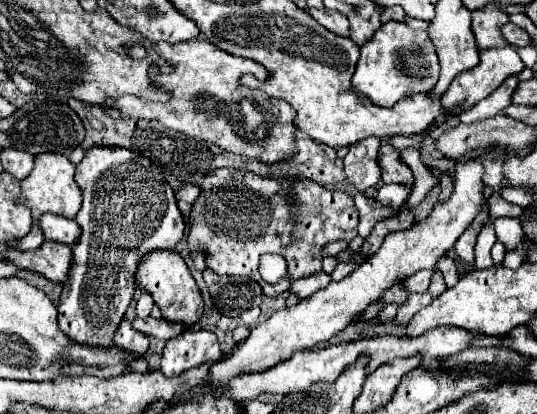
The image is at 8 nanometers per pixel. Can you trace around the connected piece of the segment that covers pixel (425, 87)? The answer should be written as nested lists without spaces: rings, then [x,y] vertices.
[[[388,21],[374,33],[370,43],[360,47],[360,59],[352,77],[352,91],[368,97],[374,105],[392,107],[404,97],[430,93],[438,81],[438,75],[440,63],[428,33],[414,31],[398,21]]]

